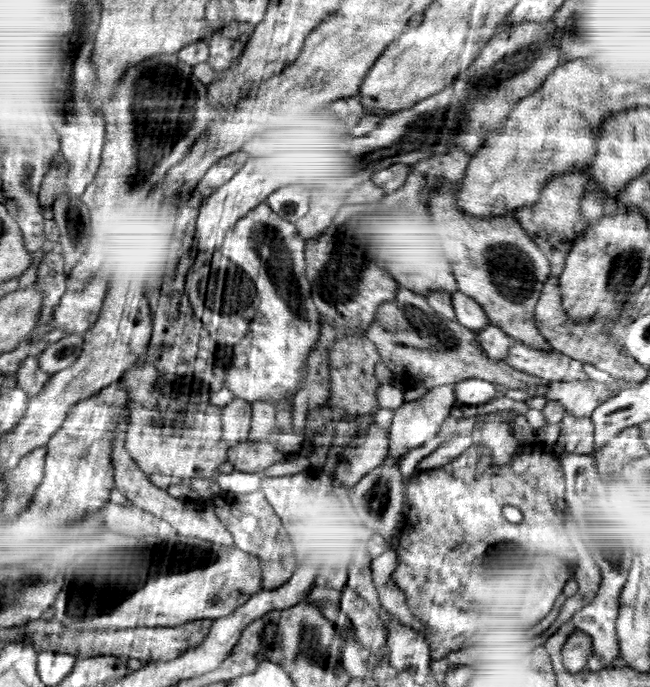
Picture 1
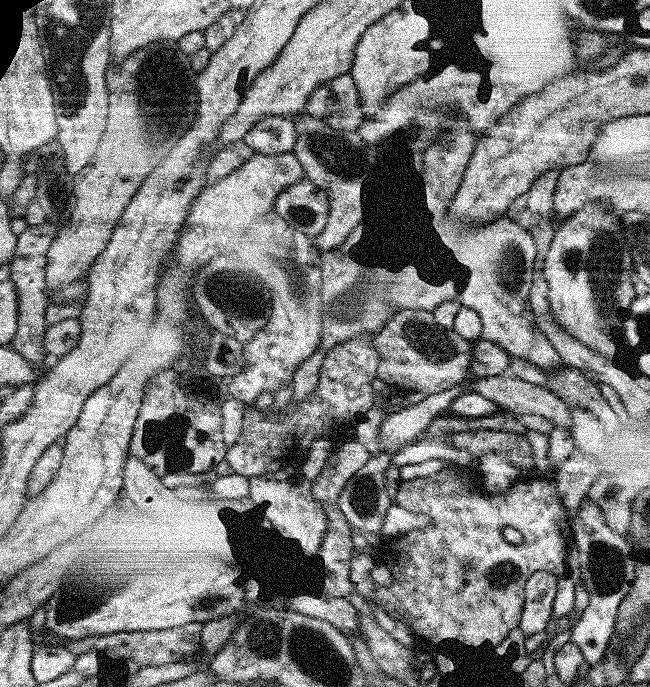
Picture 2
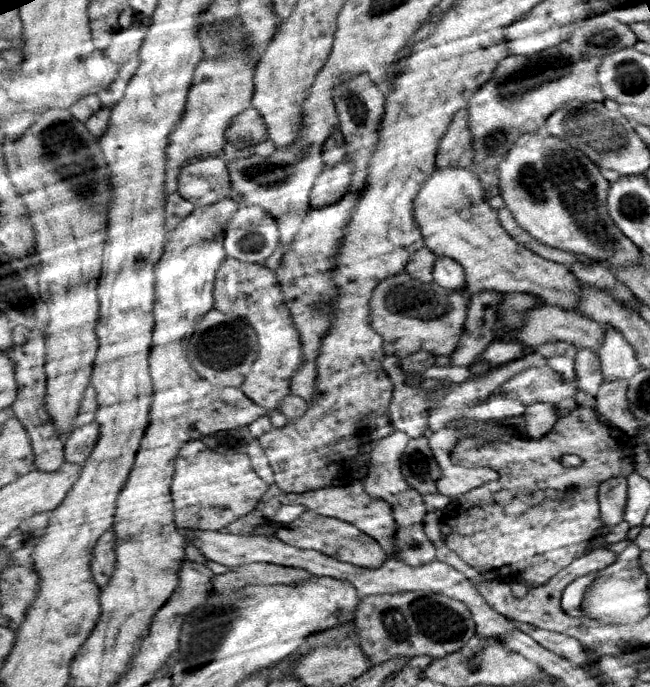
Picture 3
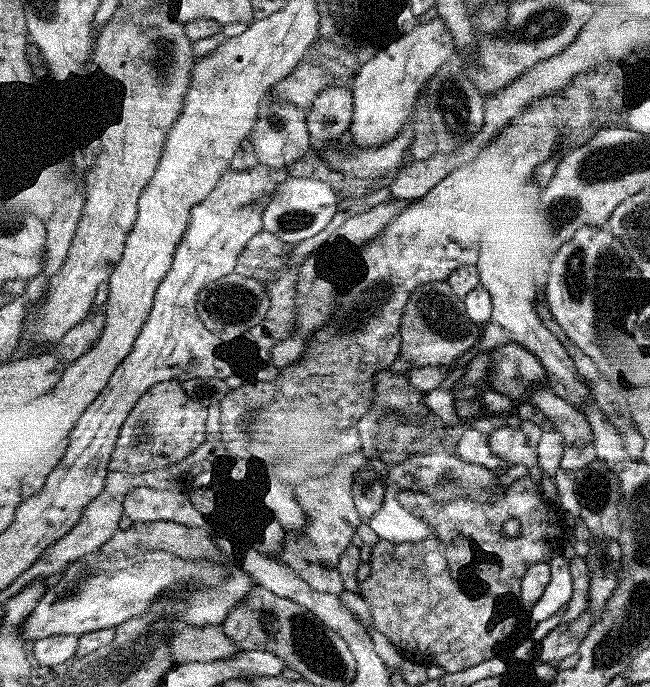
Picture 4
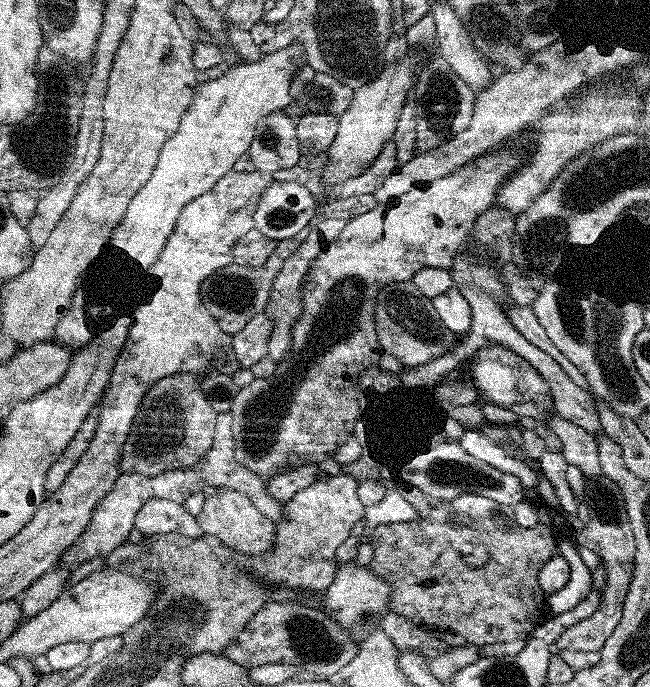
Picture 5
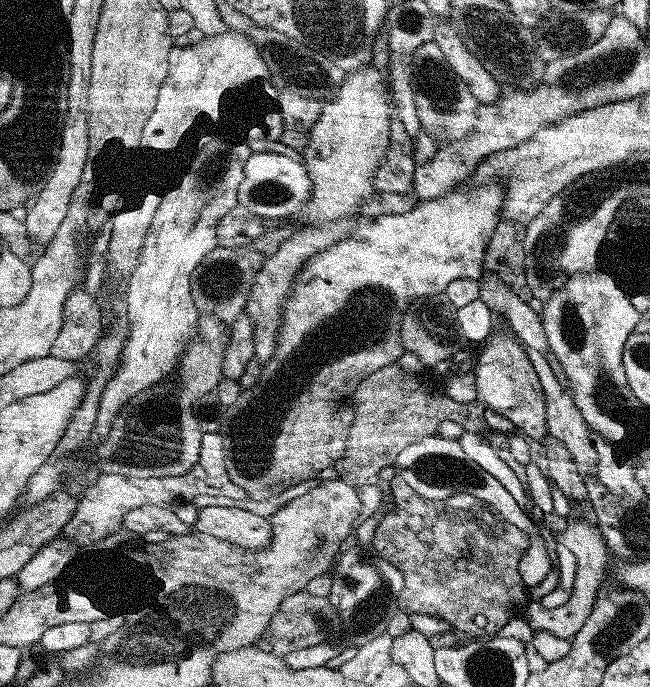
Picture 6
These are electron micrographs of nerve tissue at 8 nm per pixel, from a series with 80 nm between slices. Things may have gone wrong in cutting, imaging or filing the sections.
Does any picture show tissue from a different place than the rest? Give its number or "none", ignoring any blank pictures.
none

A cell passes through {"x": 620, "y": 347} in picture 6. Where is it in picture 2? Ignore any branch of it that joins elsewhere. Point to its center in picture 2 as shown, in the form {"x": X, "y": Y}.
{"x": 588, "y": 267}

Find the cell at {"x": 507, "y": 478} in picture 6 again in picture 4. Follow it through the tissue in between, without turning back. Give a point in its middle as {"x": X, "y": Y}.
{"x": 473, "y": 447}

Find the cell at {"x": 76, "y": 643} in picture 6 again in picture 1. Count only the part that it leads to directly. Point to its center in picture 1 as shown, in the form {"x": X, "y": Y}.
{"x": 54, "y": 668}

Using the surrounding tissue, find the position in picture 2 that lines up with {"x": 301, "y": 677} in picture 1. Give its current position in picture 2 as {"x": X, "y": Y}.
{"x": 301, "y": 684}

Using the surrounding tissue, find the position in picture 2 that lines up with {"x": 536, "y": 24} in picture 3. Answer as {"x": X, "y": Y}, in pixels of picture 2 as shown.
{"x": 644, "y": 130}

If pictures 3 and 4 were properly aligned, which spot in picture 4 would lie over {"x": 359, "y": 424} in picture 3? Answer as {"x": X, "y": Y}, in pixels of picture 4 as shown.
{"x": 332, "y": 420}

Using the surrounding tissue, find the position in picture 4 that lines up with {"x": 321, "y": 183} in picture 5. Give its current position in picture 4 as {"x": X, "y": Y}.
{"x": 337, "y": 177}

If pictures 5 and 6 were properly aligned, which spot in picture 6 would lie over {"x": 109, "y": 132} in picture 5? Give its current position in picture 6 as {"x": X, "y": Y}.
{"x": 93, "y": 126}

